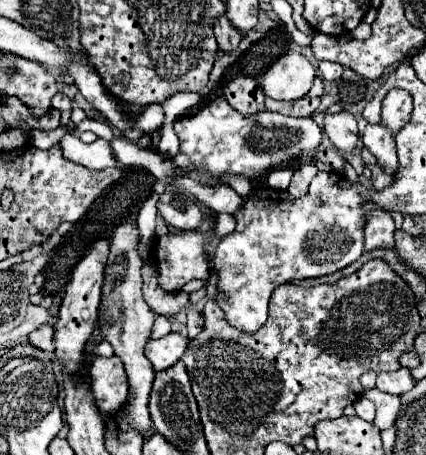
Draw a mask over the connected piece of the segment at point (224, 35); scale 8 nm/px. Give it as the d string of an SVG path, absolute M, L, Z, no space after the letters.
M221 16L221 18L215 22L215 36L217 36L219 50L221 50L223 54L231 54L231 52L239 46L239 42L243 40L241 32L237 32L237 30L227 22L225 16Z

